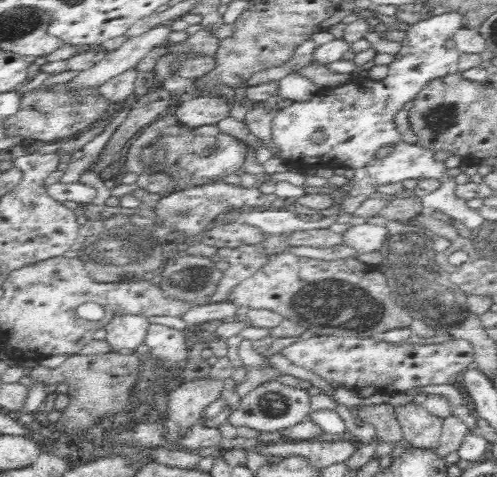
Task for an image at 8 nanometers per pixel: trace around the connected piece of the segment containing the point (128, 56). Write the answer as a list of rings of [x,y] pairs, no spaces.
[[[163,24],[144,32],[141,36],[127,39],[117,50],[106,53],[105,58],[95,66],[80,71],[75,78],[67,82],[69,89],[76,91],[85,87],[98,87],[134,68],[153,48],[167,42],[171,31],[170,24]]]

